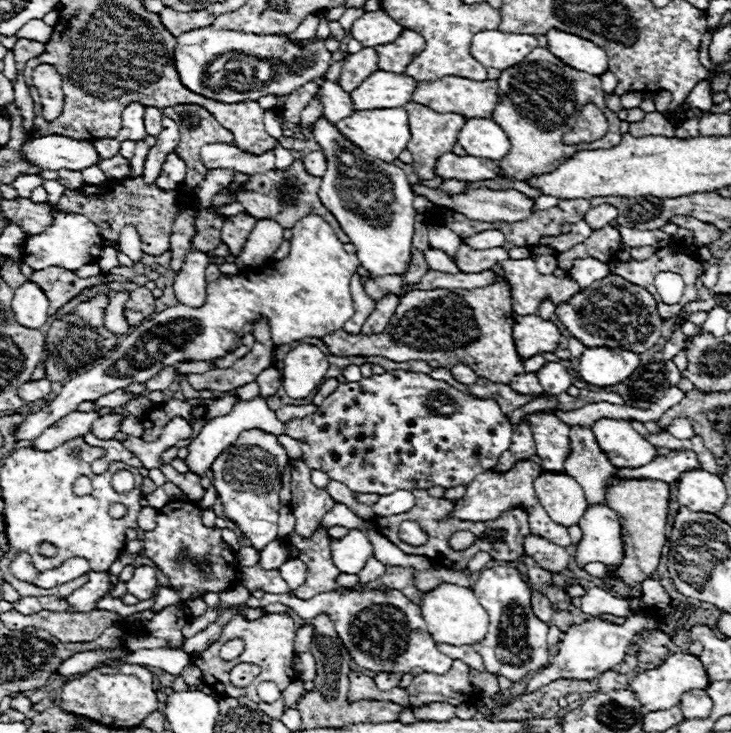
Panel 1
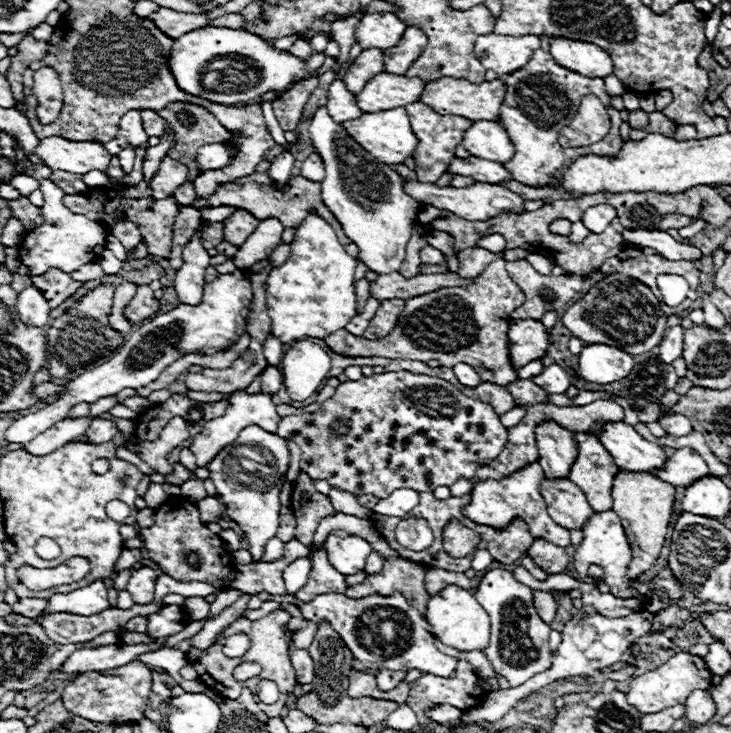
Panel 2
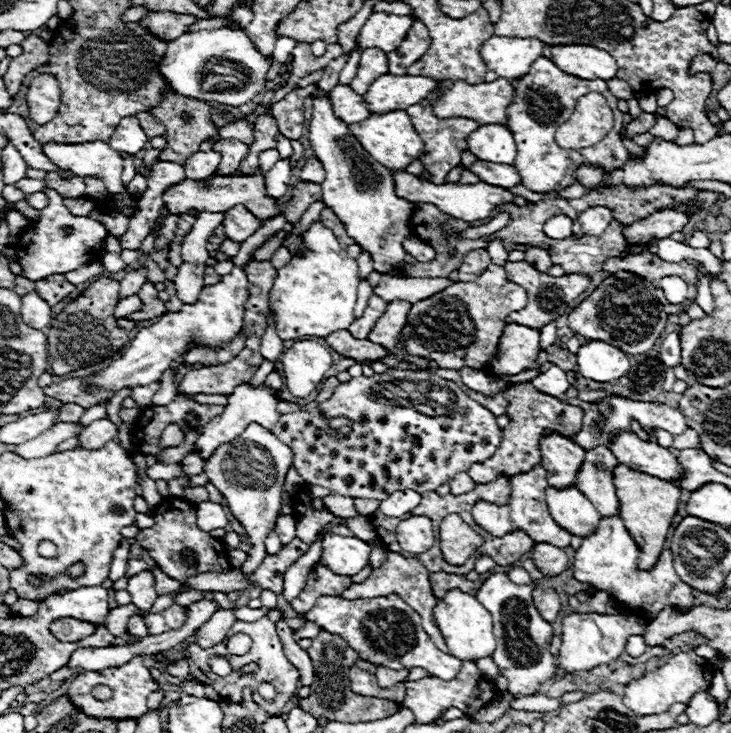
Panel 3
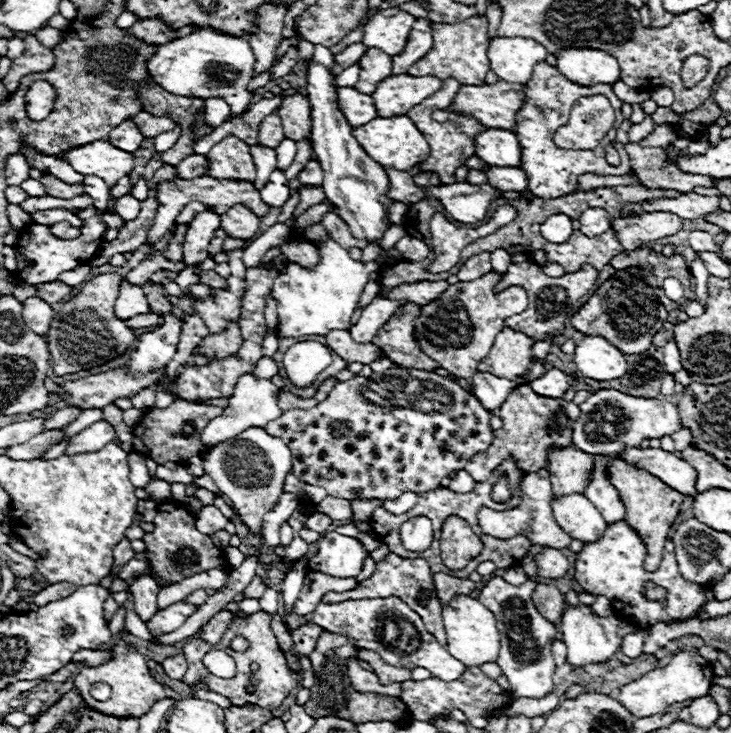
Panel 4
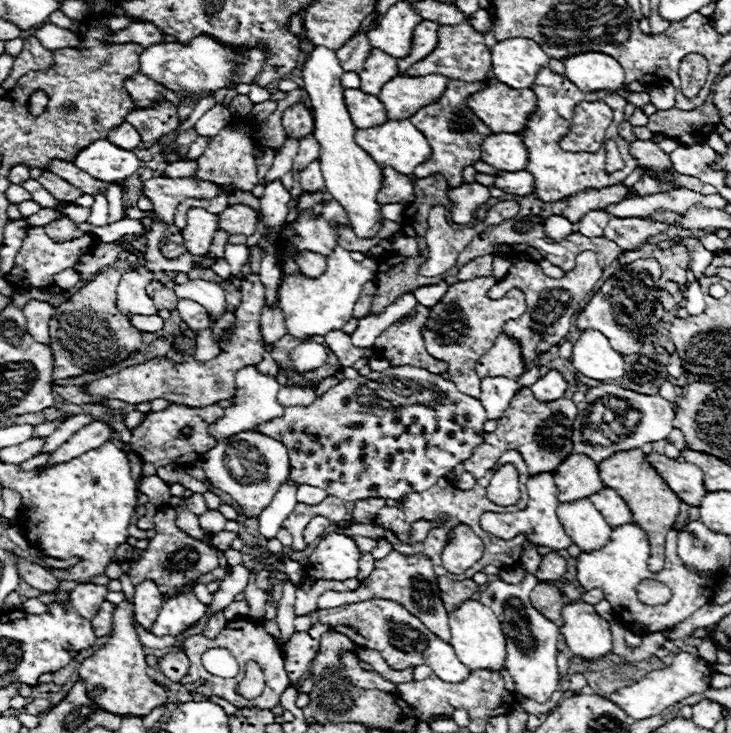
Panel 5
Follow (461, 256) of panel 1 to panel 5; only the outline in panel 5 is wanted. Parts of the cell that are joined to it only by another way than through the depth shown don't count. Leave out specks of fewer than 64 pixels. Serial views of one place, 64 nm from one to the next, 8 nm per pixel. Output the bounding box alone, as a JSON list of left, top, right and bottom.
[458,256,492,280]

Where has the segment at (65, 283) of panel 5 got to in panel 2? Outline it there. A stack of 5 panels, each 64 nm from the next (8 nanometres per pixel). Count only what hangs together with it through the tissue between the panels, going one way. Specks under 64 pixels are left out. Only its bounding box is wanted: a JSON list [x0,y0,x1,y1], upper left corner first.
[72,264,104,282]

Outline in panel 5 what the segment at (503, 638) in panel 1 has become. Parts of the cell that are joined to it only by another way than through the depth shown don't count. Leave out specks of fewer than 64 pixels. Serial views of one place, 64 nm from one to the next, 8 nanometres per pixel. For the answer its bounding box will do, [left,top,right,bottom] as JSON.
[480,574,560,702]

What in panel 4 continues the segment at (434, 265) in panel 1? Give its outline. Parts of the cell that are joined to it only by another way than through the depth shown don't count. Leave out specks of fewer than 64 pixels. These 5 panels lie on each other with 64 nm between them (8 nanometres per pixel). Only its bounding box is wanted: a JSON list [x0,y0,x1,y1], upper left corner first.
[396,236,432,262]

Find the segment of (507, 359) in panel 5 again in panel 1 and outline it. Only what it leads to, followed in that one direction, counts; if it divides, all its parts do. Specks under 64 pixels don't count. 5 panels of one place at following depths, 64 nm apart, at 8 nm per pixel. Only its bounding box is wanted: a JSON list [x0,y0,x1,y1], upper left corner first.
[512,314,560,360]

